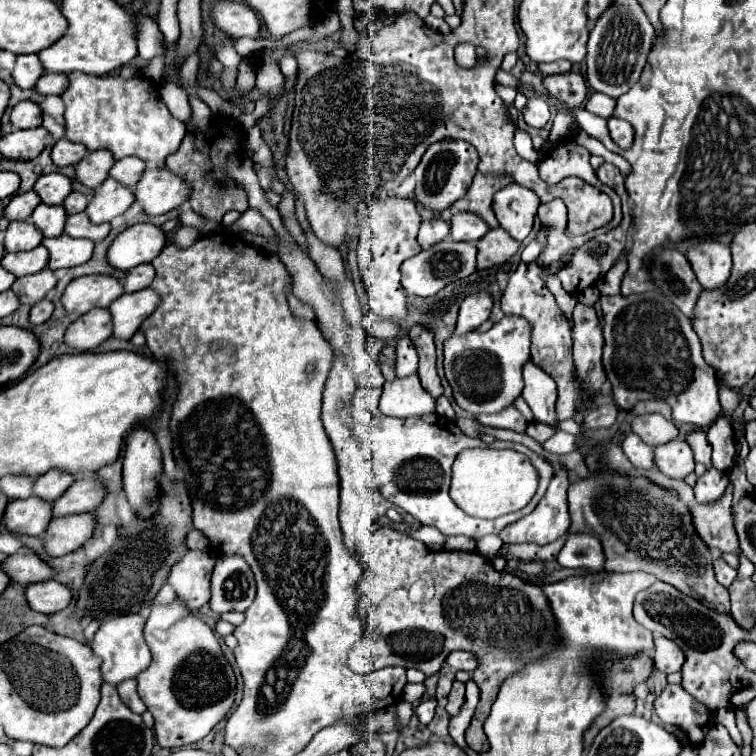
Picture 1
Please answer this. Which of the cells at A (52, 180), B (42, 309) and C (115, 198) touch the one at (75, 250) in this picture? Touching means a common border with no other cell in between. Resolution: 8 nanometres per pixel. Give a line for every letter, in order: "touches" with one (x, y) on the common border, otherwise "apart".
A: apart
B: apart
C: apart

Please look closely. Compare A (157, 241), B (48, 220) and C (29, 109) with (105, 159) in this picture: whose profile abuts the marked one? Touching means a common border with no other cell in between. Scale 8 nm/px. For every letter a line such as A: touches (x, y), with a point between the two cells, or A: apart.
A: apart
B: apart
C: apart

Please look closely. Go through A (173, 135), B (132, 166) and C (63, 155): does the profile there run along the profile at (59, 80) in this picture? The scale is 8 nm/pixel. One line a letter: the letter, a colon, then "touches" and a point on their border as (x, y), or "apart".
A: touches (68, 85)
B: apart
C: apart

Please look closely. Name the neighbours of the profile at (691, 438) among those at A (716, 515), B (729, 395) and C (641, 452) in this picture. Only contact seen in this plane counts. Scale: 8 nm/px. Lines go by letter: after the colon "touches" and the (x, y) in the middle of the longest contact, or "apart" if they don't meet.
A: apart
B: apart
C: apart

